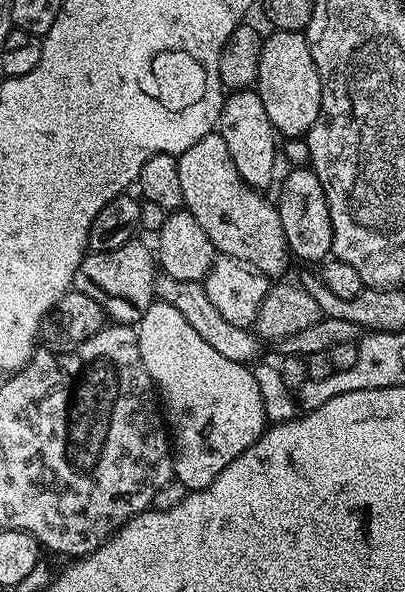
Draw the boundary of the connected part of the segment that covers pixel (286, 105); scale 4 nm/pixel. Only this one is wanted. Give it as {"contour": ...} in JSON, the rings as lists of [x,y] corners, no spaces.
{"contour":[[[272,30],[263,37],[254,91],[262,98],[262,106],[266,106],[266,114],[270,114],[270,122],[281,137],[307,137],[320,113],[322,86],[304,32]]]}

